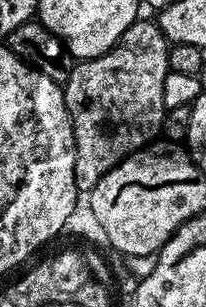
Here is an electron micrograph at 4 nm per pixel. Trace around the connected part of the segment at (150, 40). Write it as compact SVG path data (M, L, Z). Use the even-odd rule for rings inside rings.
M139 18L128 26L114 47L96 58L75 63L64 91L66 109L74 131L74 181L79 193L89 194L96 182L108 174L108 170L116 167L131 152L147 147L161 133L167 110L164 106L164 78L171 72L168 66L169 53L170 44L158 23L153 19Z

